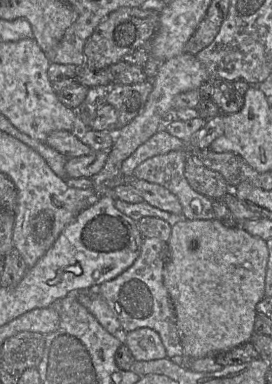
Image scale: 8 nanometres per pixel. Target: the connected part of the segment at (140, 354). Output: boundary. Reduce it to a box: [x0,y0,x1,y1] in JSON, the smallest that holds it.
[122,327,167,361]

